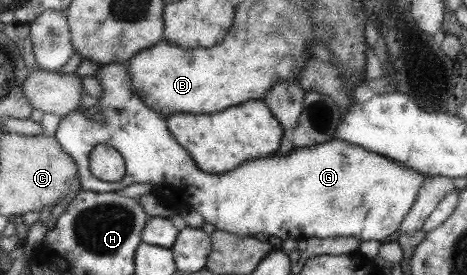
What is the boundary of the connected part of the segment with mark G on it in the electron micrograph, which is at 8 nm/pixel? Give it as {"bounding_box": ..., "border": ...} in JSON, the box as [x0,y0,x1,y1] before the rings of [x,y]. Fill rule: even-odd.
{"bounding_box":[55,64,426,243],"border":[[[100,64],[98,69],[100,70],[95,77],[100,80],[104,92],[97,103],[101,106],[100,112],[104,115],[104,120],[93,120],[79,112],[68,114],[60,120],[55,135],[60,146],[76,164],[77,178],[82,184],[82,190],[96,193],[118,192],[132,183],[158,185],[160,181],[160,187],[166,191],[166,195],[192,195],[192,197],[166,197],[164,202],[178,203],[178,207],[182,203],[180,209],[194,208],[200,212],[204,223],[212,223],[216,229],[234,235],[255,237],[256,233],[264,233],[268,236],[279,237],[282,241],[290,238],[296,240],[319,238],[321,240],[354,236],[360,240],[360,243],[370,240],[384,243],[388,235],[399,230],[402,220],[416,201],[420,185],[426,179],[426,175],[395,163],[388,157],[334,137],[319,145],[293,148],[289,154],[278,153],[271,157],[246,161],[228,173],[220,175],[204,173],[191,159],[186,149],[183,149],[174,139],[168,129],[166,119],[160,117],[157,111],[150,109],[140,97],[133,93],[126,64]],[[96,145],[110,145],[122,155],[126,177],[112,183],[94,177],[90,171],[89,158]]]}

